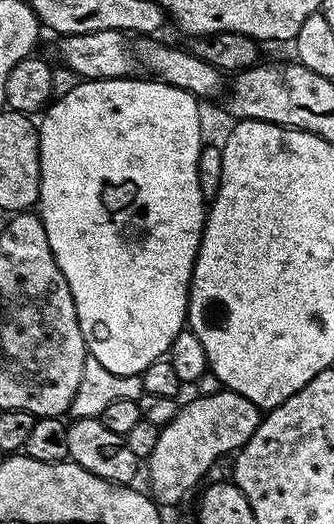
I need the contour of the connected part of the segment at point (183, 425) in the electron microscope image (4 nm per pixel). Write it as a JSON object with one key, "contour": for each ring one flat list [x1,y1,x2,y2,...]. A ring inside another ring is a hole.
{"contour":[[219,388,208,398,195,398,178,407,171,422,157,436,150,458,145,462,145,478,151,481,150,493,160,507,175,506,207,473,218,458,234,455,257,432,261,421,259,407,245,396],[155,493,155,494,154,494]]}

